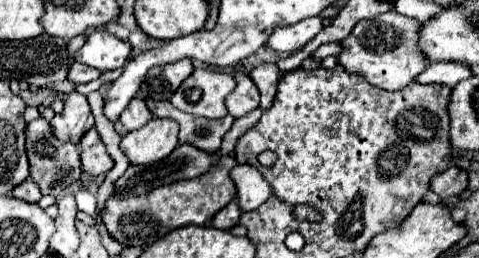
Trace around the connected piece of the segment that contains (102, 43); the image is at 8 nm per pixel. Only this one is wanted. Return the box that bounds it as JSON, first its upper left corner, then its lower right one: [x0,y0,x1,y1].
[75,31,131,71]

